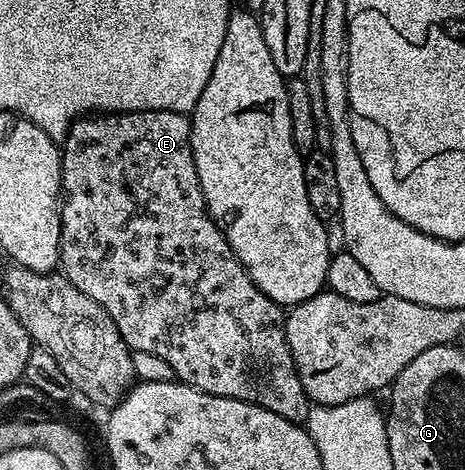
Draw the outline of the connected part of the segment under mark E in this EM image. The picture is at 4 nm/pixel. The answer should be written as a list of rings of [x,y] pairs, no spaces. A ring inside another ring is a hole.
[[[146,110],[145,112],[125,112],[124,114],[104,113],[102,116],[84,116],[71,124],[71,130],[67,133],[66,138],[61,142],[61,161],[63,164],[63,184],[61,187],[61,240],[59,241],[59,260],[61,263],[61,273],[63,277],[68,278],[78,290],[85,296],[89,296],[89,300],[93,300],[97,304],[101,304],[101,308],[105,308],[105,312],[113,320],[113,324],[117,324],[117,332],[121,332],[121,336],[125,340],[125,344],[132,352],[139,350],[143,354],[148,354],[151,358],[160,358],[169,369],[172,370],[174,377],[178,381],[185,383],[187,386],[197,388],[206,394],[216,394],[222,398],[232,398],[233,400],[241,400],[242,402],[253,402],[256,406],[272,410],[277,416],[281,416],[290,422],[300,424],[306,423],[309,412],[312,408],[312,401],[308,398],[305,388],[301,384],[301,376],[297,376],[297,368],[295,361],[291,355],[291,349],[287,343],[287,337],[283,331],[283,323],[285,321],[284,307],[278,306],[273,300],[269,300],[269,296],[265,296],[265,292],[261,292],[257,288],[257,284],[253,284],[253,280],[249,276],[247,269],[235,259],[235,253],[231,245],[227,243],[226,233],[217,225],[214,218],[207,213],[207,205],[205,204],[205,196],[201,192],[201,184],[197,180],[197,168],[193,160],[193,152],[191,151],[191,119],[188,115],[178,114],[177,112],[165,112],[164,110]]]

